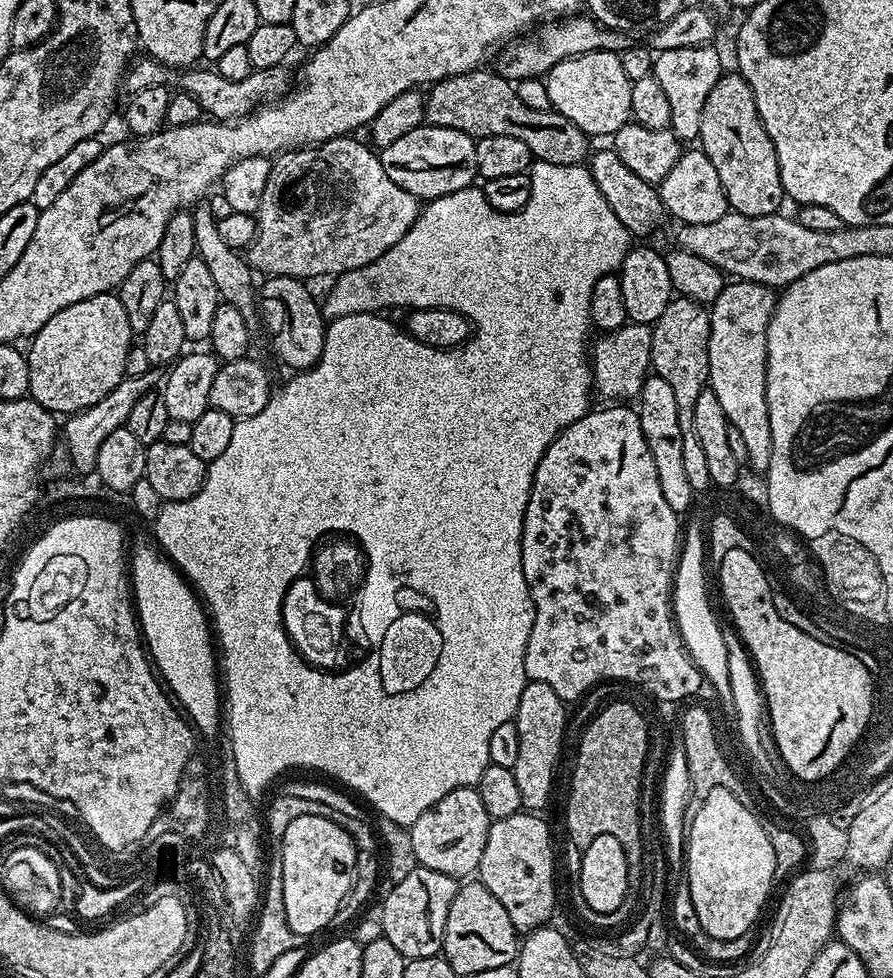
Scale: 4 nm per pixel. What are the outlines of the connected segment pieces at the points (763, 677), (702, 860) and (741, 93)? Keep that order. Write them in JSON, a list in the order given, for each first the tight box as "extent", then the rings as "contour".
[{"extent":[720,552,868,776],"contour":[[[747,552],[733,553],[729,560],[724,560],[724,590],[720,596],[728,603],[731,623],[758,673],[766,701],[766,716],[772,719],[770,736],[780,759],[789,771],[796,768],[792,776],[798,772],[800,776],[820,776],[820,772],[828,772],[836,760],[846,759],[855,747],[852,736],[860,732],[860,724],[864,724],[864,716],[868,716],[868,676],[864,676],[864,668],[860,668],[852,656],[844,656],[844,652],[836,652],[836,648],[824,648],[824,644],[800,636],[798,626],[790,626],[790,622],[774,610],[770,590],[764,589],[766,574],[758,574],[758,563],[747,560]]]},{"extent":[686,790,776,940],"contour":[[[710,790],[698,806],[700,809],[696,817],[691,817],[686,832],[686,879],[690,898],[706,934],[733,940],[753,931],[752,923],[759,918],[768,900],[768,891],[776,880],[774,850],[757,813],[738,802],[729,790]]]},{"extent":[698,70,786,216],"contour":[[[732,70],[729,76],[728,73],[721,74],[718,82],[714,82],[714,90],[710,90],[706,106],[702,106],[698,144],[706,158],[710,158],[714,170],[718,170],[718,179],[722,182],[731,211],[747,216],[774,216],[781,211],[780,203],[785,203],[786,197],[778,170],[778,154],[774,150],[774,142],[770,142],[770,134],[766,134],[766,126],[762,126],[762,118],[754,102],[754,90],[750,90],[746,78],[739,71]]]}]

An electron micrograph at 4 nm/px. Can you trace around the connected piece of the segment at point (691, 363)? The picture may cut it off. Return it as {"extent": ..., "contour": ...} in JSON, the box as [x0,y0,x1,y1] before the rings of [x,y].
{"extent":[651,298,713,494],"contour":[[[673,298],[664,313],[651,325],[653,332],[651,371],[666,378],[674,389],[678,402],[678,426],[682,426],[682,458],[693,493],[700,494],[713,487],[710,470],[698,438],[694,438],[694,406],[698,394],[708,387],[708,343],[710,342],[710,312],[697,300]]]}

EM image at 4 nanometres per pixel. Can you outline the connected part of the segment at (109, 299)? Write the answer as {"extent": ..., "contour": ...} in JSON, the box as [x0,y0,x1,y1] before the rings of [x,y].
{"extent":[28,292,134,414],"contour":[[[103,292],[94,298],[86,298],[82,302],[74,302],[74,306],[66,306],[66,310],[58,310],[38,334],[31,337],[28,358],[28,396],[36,400],[53,414],[71,414],[81,412],[94,402],[102,402],[114,386],[124,379],[126,354],[134,346],[134,333],[130,322],[126,322],[126,310],[122,306],[119,295]]]}

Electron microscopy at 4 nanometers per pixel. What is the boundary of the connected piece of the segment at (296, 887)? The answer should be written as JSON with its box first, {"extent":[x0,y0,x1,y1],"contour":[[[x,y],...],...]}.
{"extent":[278,814,357,938],"contour":[[[306,814],[304,817],[295,818],[290,826],[287,826],[284,836],[278,840],[278,855],[280,854],[278,869],[281,872],[286,922],[294,934],[311,938],[315,932],[322,931],[328,923],[331,925],[335,921],[340,905],[352,890],[352,881],[356,874],[357,847],[353,833],[347,832],[342,825],[331,821],[330,818]]]}

